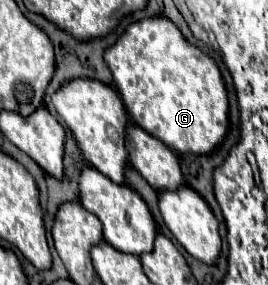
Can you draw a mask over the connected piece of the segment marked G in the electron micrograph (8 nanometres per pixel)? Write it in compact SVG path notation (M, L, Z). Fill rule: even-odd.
M155 16L133 22L125 34L105 50L105 62L113 74L115 88L119 90L131 120L145 132L153 134L157 140L179 154L209 154L223 142L229 126L229 98L223 76L215 60L201 48L187 42L171 20Z

